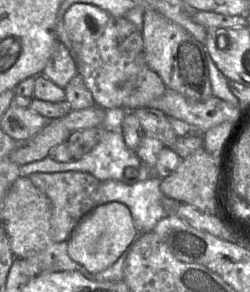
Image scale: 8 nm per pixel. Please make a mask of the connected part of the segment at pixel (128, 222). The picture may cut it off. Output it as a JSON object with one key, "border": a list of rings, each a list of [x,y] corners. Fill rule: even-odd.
{"border":[[[108,202],[94,207],[75,226],[66,241],[70,258],[91,274],[113,265],[127,252],[138,237],[129,208],[120,202]]]}

